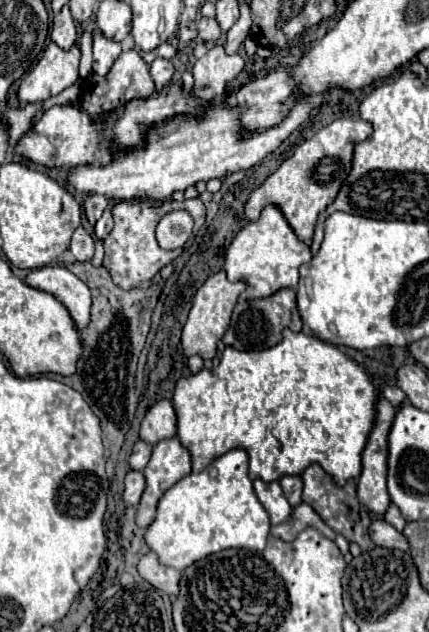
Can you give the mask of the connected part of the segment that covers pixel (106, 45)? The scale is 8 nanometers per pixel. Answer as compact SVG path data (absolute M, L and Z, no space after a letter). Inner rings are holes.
M100 30L94 32L94 72L106 74L120 54L120 44L106 38Z

